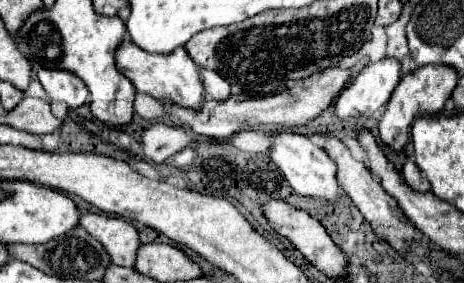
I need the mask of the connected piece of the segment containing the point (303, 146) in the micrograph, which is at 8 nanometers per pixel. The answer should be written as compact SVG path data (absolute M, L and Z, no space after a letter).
M290 130L272 132L268 156L270 156L272 164L276 164L280 168L280 172L284 174L288 184L298 194L314 196L314 198L320 198L320 200L326 200L326 202L334 202L336 198L344 196L340 186L336 184L336 164L328 158L324 148L318 142L314 142L312 138L308 138L306 134L296 134L296 132L290 132Z

